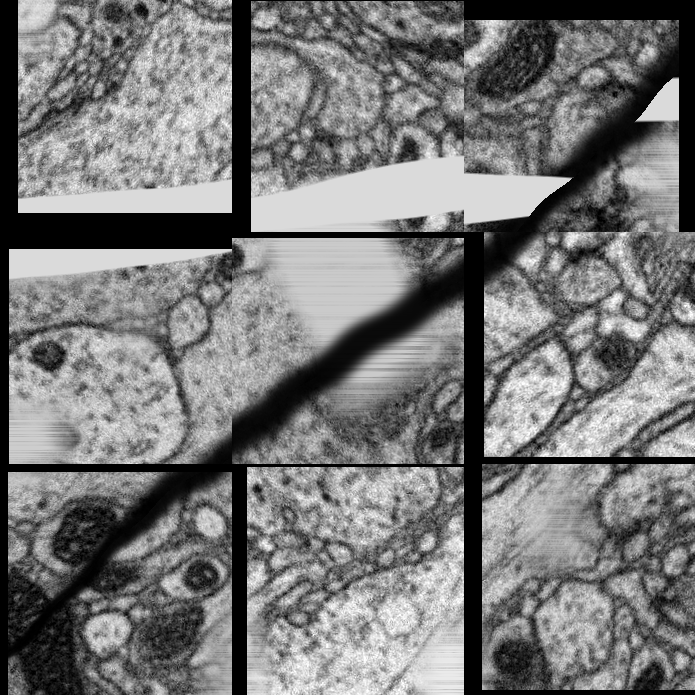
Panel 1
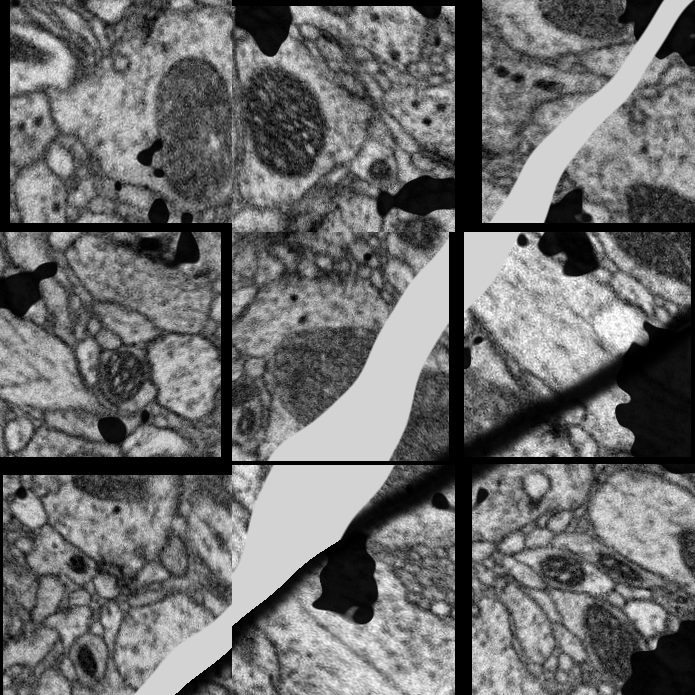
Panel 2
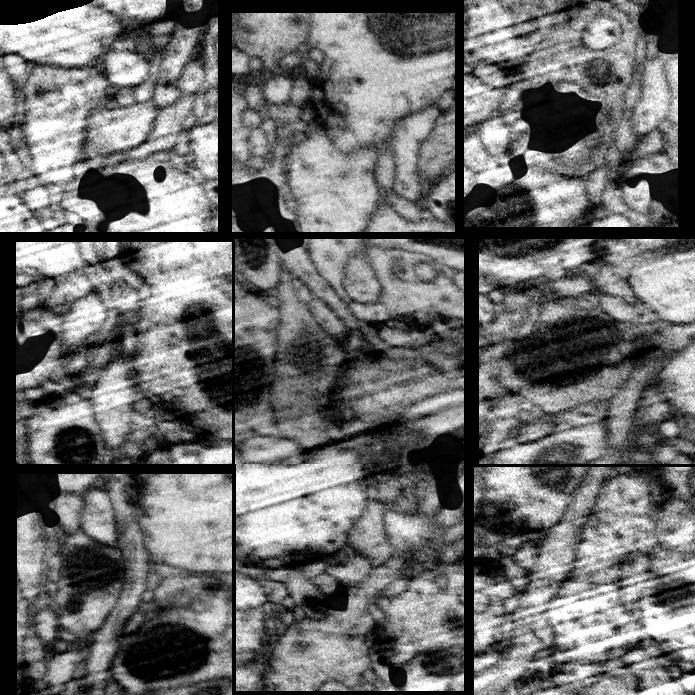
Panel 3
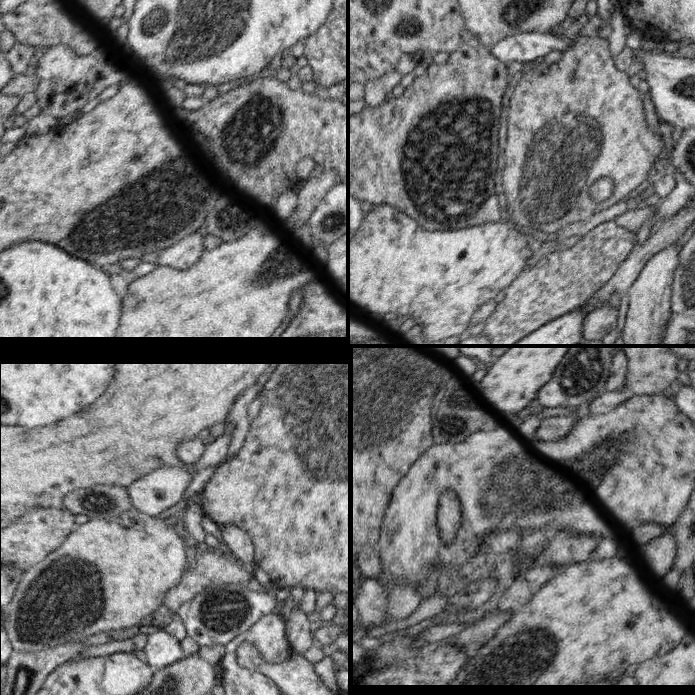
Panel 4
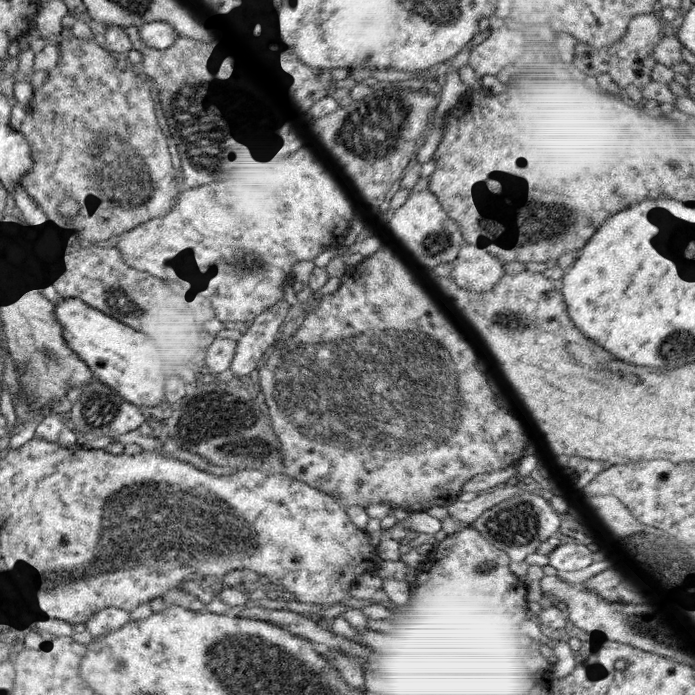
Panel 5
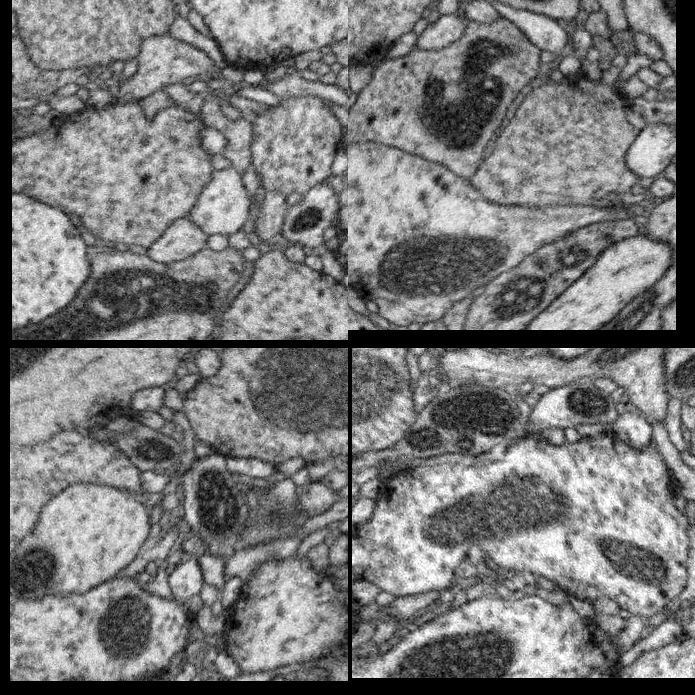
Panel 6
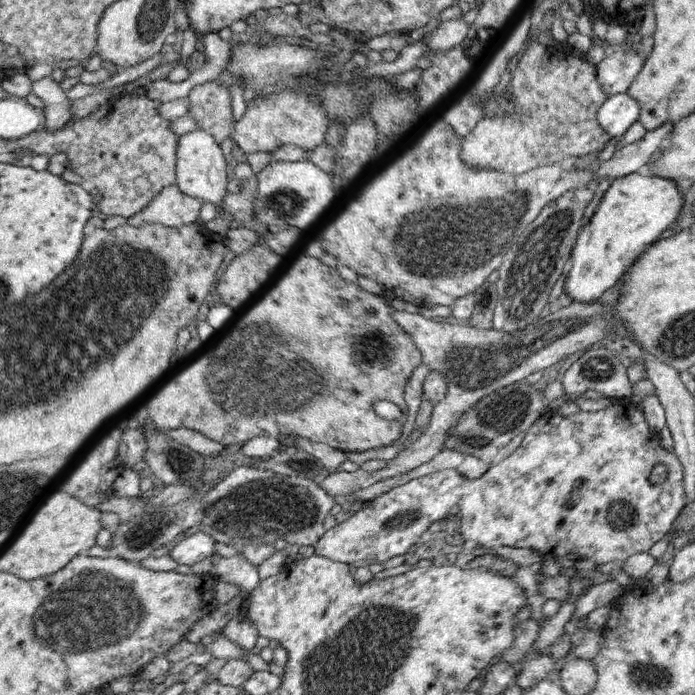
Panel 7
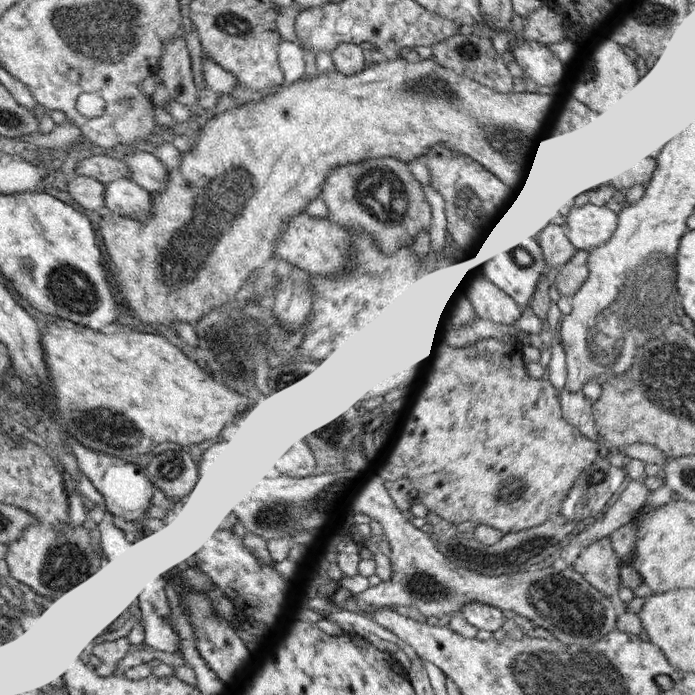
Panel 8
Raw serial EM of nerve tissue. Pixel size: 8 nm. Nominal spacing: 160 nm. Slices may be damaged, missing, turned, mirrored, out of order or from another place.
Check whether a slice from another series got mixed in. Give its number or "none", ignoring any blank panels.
3

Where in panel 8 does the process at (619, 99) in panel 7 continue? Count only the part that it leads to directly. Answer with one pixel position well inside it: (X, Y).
(127, 199)

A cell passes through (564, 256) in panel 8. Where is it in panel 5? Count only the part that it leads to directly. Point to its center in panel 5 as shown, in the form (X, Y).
(477, 272)

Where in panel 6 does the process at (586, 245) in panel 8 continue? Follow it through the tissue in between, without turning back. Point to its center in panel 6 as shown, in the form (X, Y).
(223, 206)

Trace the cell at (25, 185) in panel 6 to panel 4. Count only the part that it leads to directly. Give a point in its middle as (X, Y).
(141, 164)

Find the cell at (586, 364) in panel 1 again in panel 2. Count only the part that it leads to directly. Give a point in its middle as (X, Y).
(124, 377)

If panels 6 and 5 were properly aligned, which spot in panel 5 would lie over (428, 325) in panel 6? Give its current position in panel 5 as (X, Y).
(231, 327)

